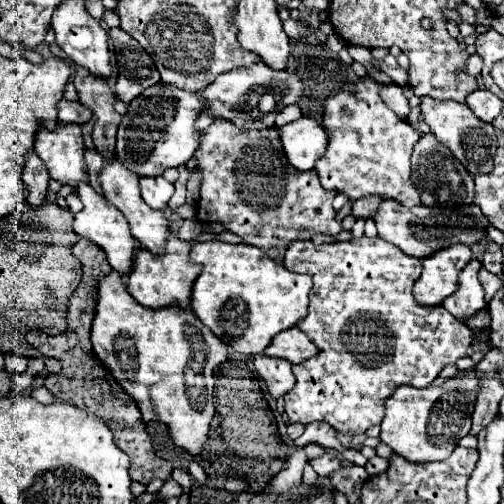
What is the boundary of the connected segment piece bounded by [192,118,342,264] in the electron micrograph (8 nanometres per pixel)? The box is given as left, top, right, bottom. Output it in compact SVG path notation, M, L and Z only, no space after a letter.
M216 118L212 126L202 130L196 158L198 166L192 172L200 172L202 176L196 206L198 220L222 224L246 244L264 250L264 254L278 264L284 260L284 248L292 240L308 240L318 232L338 234L342 230L332 208L336 192L322 188L318 172L298 172L290 168L278 142L278 126L244 130L230 120Z

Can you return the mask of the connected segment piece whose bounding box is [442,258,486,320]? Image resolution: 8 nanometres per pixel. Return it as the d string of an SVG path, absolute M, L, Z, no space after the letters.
M476 258L470 260L470 264L466 264L466 268L462 268L462 272L458 274L458 292L454 292L454 296L448 296L442 302L442 306L460 320L486 308L484 288L478 280L480 268L482 268L480 260L476 260Z

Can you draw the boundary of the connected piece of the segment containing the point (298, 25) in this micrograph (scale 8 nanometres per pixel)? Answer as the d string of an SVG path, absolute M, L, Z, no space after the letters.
M292 18L283 21L283 28L290 38L300 38L300 36L304 36L304 34L310 34L310 32L308 32L308 26L306 26L304 22L293 20Z

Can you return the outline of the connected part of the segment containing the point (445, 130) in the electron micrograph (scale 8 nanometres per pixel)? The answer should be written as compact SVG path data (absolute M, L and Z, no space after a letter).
M420 98L420 112L424 122L430 126L434 136L452 150L452 154L466 166L470 174L484 174L490 172L492 158L496 152L496 136L492 124L486 124L474 116L468 104L458 104L454 100L434 100L434 98Z

